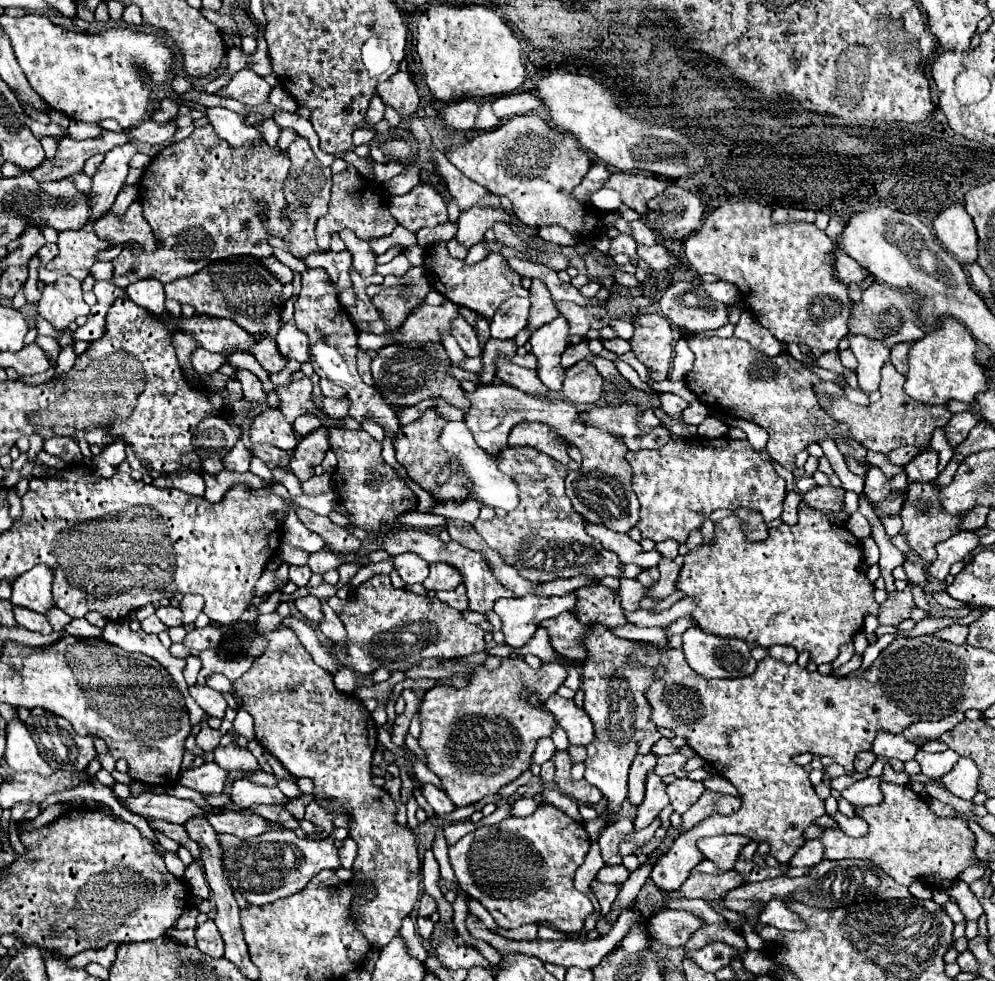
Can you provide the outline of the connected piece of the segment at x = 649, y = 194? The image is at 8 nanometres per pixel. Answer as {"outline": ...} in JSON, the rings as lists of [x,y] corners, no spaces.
{"outline":[[[615,172],[611,178],[605,182],[605,186],[613,186],[621,194],[621,200],[628,207],[637,211],[641,216],[645,212],[645,200],[651,200],[657,196],[661,190],[667,188],[667,182],[657,180],[655,176],[641,176],[641,174],[631,174],[631,172]]]}

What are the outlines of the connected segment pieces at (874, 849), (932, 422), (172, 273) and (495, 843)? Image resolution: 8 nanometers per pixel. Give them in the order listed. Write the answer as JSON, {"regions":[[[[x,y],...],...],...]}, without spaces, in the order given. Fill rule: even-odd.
{"regions":[[[[882,782],[880,789],[884,800],[877,806],[855,808],[855,814],[869,824],[869,832],[863,838],[851,838],[839,828],[825,828],[821,844],[825,846],[825,860],[843,858],[869,858],[881,866],[891,878],[903,886],[915,882],[933,884],[941,890],[943,880],[957,880],[957,876],[977,864],[975,856],[975,834],[963,818],[939,818],[931,812],[929,804],[917,796],[909,786]]],[[[887,362],[883,368],[881,384],[879,384],[881,398],[871,406],[859,406],[859,404],[849,402],[841,390],[841,386],[833,384],[833,382],[821,382],[821,388],[817,388],[817,392],[821,392],[821,400],[827,402],[829,416],[847,424],[849,430],[853,432],[853,436],[857,436],[857,440],[861,440],[861,444],[865,444],[867,450],[889,454],[891,450],[907,446],[907,444],[927,446],[933,436],[933,430],[943,428],[953,416],[947,406],[925,408],[923,404],[917,404],[913,398],[909,398],[905,394],[903,384],[905,384],[905,376],[901,376],[893,368],[893,364]]],[[[207,124],[203,128],[195,128],[193,134],[189,138],[185,138],[183,142],[177,142],[177,144],[171,144],[167,146],[163,152],[159,152],[159,156],[155,156],[151,160],[151,164],[143,170],[143,178],[139,182],[139,202],[143,204],[143,216],[147,218],[147,222],[151,224],[153,232],[155,232],[155,238],[161,240],[161,244],[157,244],[157,250],[153,254],[133,254],[133,244],[129,248],[125,248],[119,258],[113,260],[115,264],[115,272],[113,272],[113,284],[117,284],[119,288],[127,288],[129,284],[137,282],[137,280],[143,280],[143,278],[157,278],[161,282],[171,282],[171,280],[177,280],[177,278],[187,278],[187,276],[193,276],[195,272],[199,272],[201,268],[205,268],[209,262],[215,262],[215,260],[223,260],[223,258],[233,258],[233,256],[253,256],[253,258],[265,258],[265,256],[271,256],[273,254],[273,248],[267,244],[267,238],[265,234],[273,234],[281,240],[285,240],[285,236],[289,234],[289,220],[285,220],[281,216],[283,208],[285,208],[285,194],[283,194],[283,182],[285,182],[285,176],[289,174],[289,158],[285,154],[281,154],[279,150],[271,148],[269,144],[266,143],[266,146],[260,146],[260,152],[247,152],[247,148],[233,148],[229,146],[225,140],[221,140],[213,128]],[[257,200],[265,200],[269,204],[269,208],[265,210],[269,222],[267,226],[263,226],[263,222],[257,218],[257,212],[261,208],[257,208]]],[[[541,806],[527,818],[507,818],[493,826],[483,826],[449,846],[449,860],[459,888],[483,904],[499,928],[517,928],[523,924],[553,924],[561,932],[579,932],[583,920],[593,912],[591,900],[573,886],[575,870],[583,864],[591,840],[583,824],[571,820],[555,806]]]]}

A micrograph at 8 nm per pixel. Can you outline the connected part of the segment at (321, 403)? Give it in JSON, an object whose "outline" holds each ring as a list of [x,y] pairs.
{"outline":[[[313,398],[317,408],[331,418],[345,418],[349,414],[349,400],[333,400],[333,398]]]}

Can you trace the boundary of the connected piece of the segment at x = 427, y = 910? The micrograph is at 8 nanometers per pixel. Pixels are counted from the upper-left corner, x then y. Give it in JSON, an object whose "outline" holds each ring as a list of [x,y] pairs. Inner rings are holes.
{"outline":[[[421,894],[419,898],[419,916],[431,916],[437,912],[437,902],[429,894]]]}

